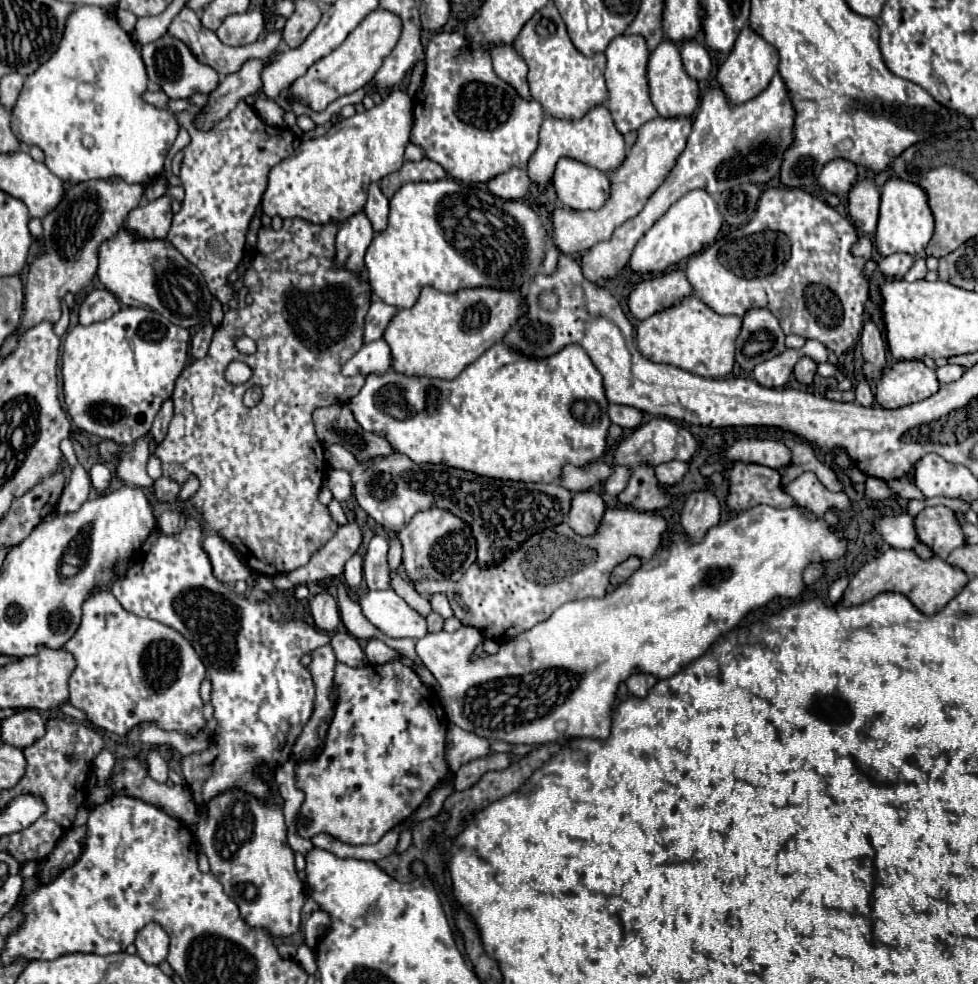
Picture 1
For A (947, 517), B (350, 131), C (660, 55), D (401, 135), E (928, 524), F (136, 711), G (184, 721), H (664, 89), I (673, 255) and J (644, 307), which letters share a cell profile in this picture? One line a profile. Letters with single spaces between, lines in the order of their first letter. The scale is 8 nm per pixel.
A E
B D
C H
F G
I
J

